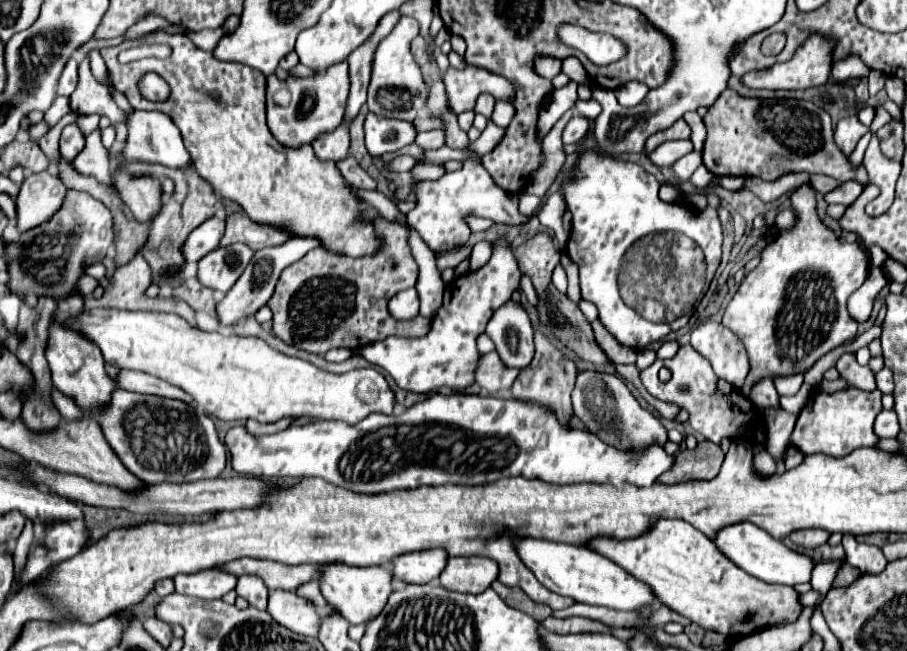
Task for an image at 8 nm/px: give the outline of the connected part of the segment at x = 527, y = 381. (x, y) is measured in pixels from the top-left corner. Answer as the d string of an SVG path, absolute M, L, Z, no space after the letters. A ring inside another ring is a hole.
M535 330L535 358L527 368L521 370L521 374L517 376L511 390L513 390L515 398L533 400L533 402L539 402L543 406L553 408L557 412L559 422L569 424L569 418L573 414L571 392L575 386L575 378L577 378L577 366L573 364L573 360L569 360L559 348L555 348L545 334Z

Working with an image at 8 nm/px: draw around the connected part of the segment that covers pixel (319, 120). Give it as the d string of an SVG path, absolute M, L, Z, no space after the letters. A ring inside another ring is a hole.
M347 62L329 66L325 72L315 72L309 78L287 78L279 80L275 74L267 76L267 126L271 134L283 144L297 148L301 144L311 144L321 132L335 130L345 118L345 102L349 96L349 70ZM287 88L291 102L287 106L277 106L273 94Z

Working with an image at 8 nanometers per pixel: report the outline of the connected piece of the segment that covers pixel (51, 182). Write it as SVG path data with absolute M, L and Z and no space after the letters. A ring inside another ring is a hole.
M49 170L39 174L29 174L21 184L17 196L17 230L25 232L33 226L41 226L47 218L53 218L61 210L67 188L57 174Z

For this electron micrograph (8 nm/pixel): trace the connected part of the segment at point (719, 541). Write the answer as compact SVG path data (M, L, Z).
M739 522L739 524L729 524L717 532L713 538L715 546L721 548L721 552L741 570L747 574L769 582L769 584L785 584L785 586L795 586L801 582L811 580L811 570L813 570L813 560L805 554L799 554L791 548L787 548L781 540L773 538L759 526L753 526L749 522Z

